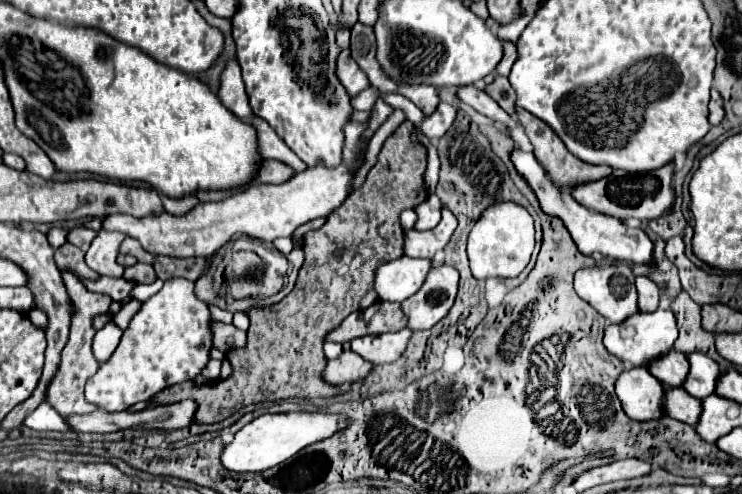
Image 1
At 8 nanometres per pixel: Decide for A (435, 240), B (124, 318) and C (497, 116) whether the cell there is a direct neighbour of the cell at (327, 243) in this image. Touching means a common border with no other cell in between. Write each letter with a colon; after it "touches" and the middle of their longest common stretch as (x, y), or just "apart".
A: touches (404, 242)
B: apart
C: apart

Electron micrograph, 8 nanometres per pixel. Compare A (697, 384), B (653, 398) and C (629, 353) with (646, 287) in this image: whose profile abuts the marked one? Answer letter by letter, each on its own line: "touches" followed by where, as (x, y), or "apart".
A: apart
B: apart
C: touches (647, 312)

